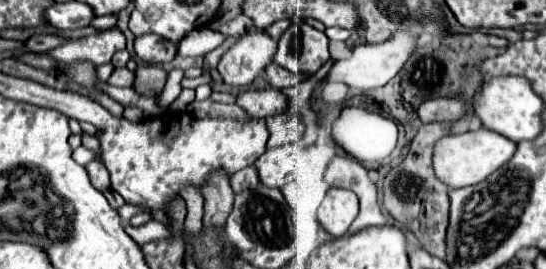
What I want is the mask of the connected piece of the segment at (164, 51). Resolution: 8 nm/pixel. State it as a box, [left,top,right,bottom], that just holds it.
[134,33,178,65]

